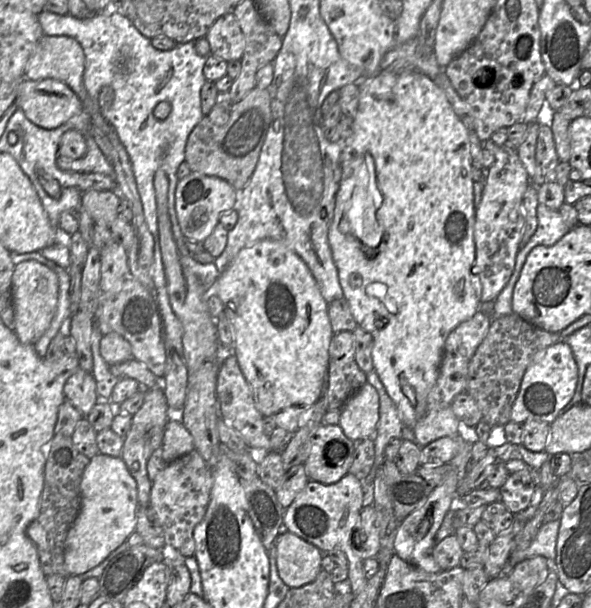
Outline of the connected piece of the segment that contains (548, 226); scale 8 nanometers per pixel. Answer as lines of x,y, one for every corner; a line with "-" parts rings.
543,204
537,206
537,228
529,241
519,249
513,273
520,273
530,251
539,245
552,246
558,242
570,228
563,221
559,211

